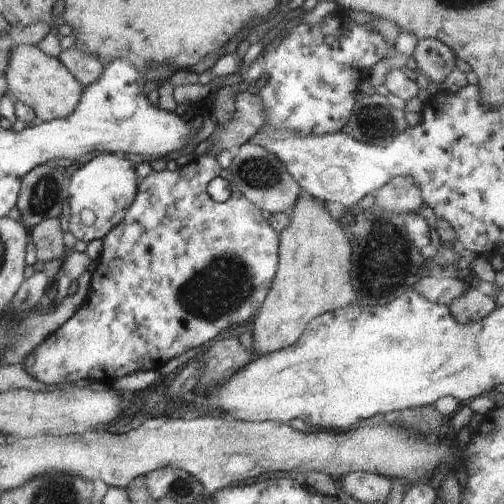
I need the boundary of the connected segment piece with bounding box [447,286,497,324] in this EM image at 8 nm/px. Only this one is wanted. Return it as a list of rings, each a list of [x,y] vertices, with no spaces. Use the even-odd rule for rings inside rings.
[[[471,286],[458,300],[454,300],[447,307],[456,322],[471,324],[471,322],[486,318],[496,308],[496,305],[491,297]]]

